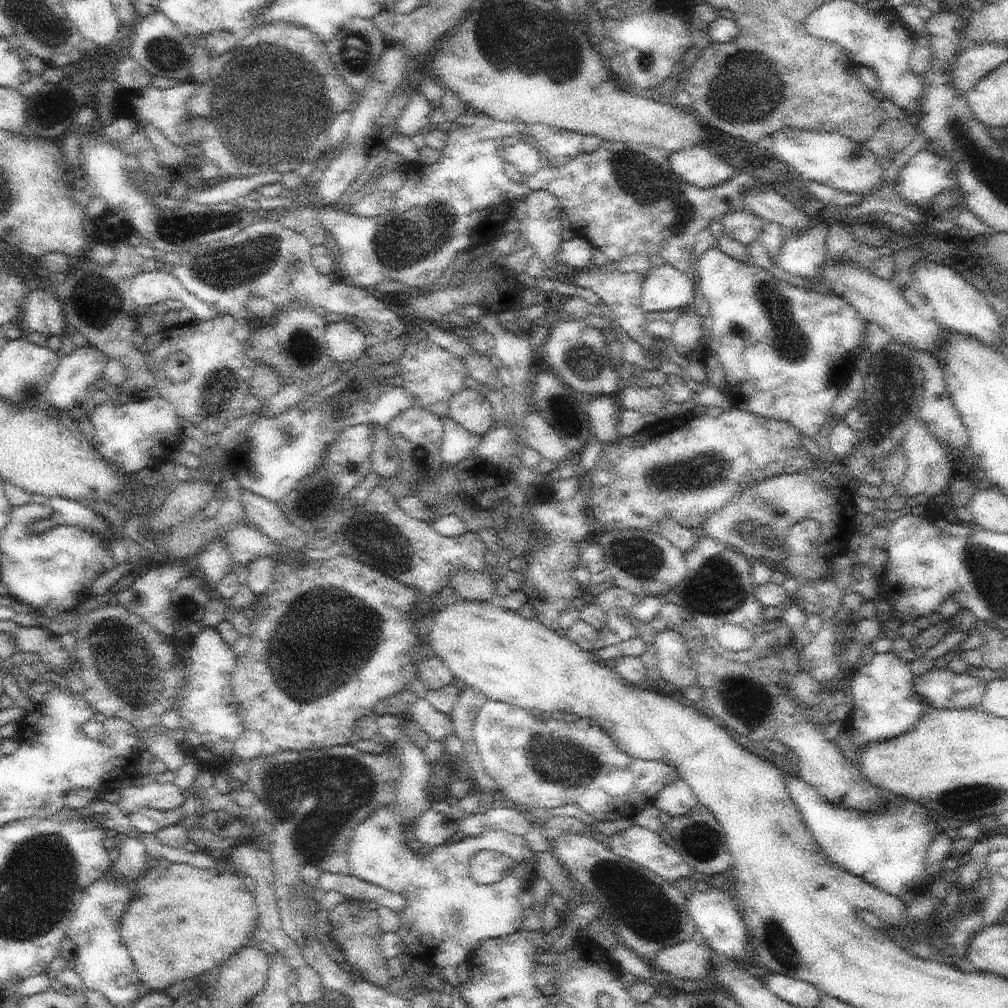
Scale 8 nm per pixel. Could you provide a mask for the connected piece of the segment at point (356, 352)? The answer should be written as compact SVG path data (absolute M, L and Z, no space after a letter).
M338 321L328 323L325 332L325 341L330 356L335 360L336 367L349 367L356 363L356 359L367 348L364 344L365 334L354 323Z

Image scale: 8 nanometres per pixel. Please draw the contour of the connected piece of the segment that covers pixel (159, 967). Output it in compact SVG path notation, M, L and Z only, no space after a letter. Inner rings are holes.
M172 863L168 868L158 865L143 874L143 877L135 884L132 900L130 900L126 912L123 912L119 923L122 940L129 950L135 967L138 969L140 980L144 984L148 984L152 990L165 991L170 986L174 986L176 982L180 982L180 980L194 980L200 974L212 970L215 966L222 966L235 952L240 951L242 947L248 946L247 940L258 926L258 917L255 896L246 889L243 879L236 872L219 872L217 868L201 869L188 863Z

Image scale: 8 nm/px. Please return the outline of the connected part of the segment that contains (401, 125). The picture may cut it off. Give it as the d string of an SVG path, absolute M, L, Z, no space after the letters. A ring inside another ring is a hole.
M415 91L410 94L410 102L397 124L399 132L408 138L427 130L435 110L426 94Z

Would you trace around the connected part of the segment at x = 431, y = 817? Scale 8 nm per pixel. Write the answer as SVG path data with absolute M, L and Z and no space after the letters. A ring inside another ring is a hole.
M428 809L415 823L415 838L425 849L431 850L444 845L455 832L459 831L460 820L446 817L436 809Z

